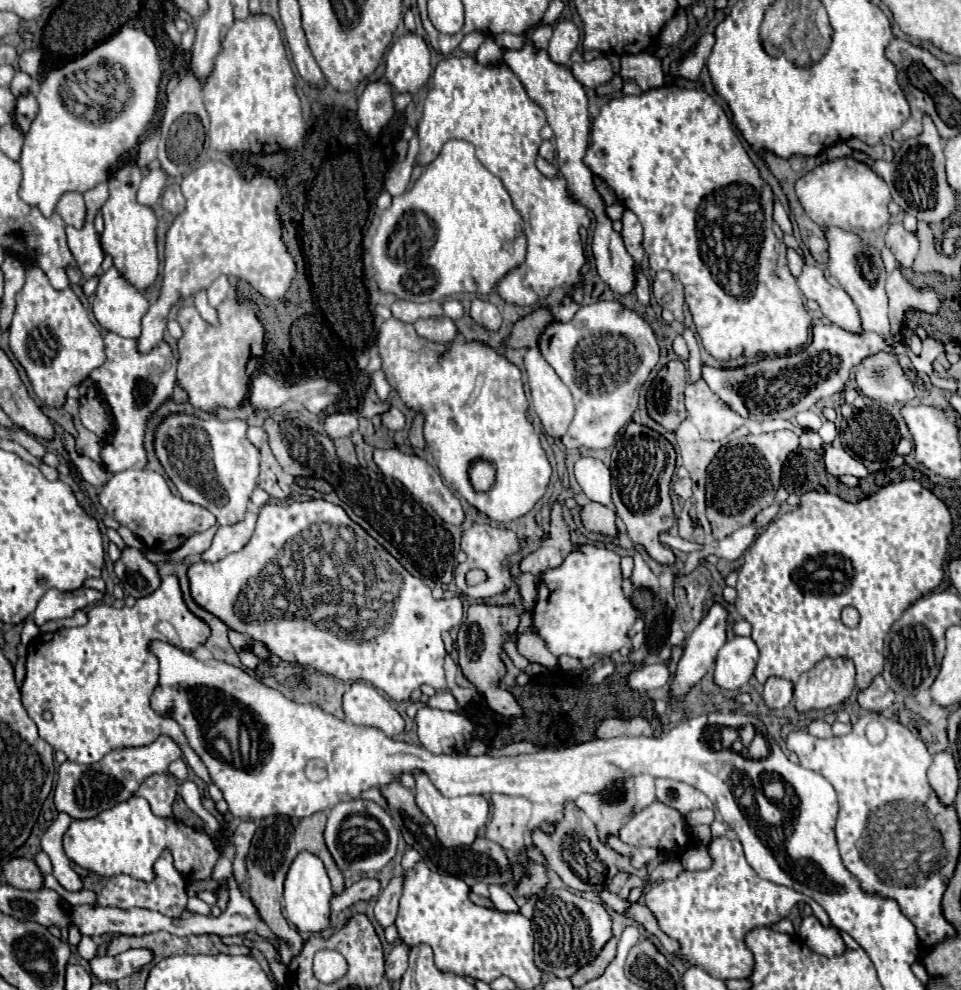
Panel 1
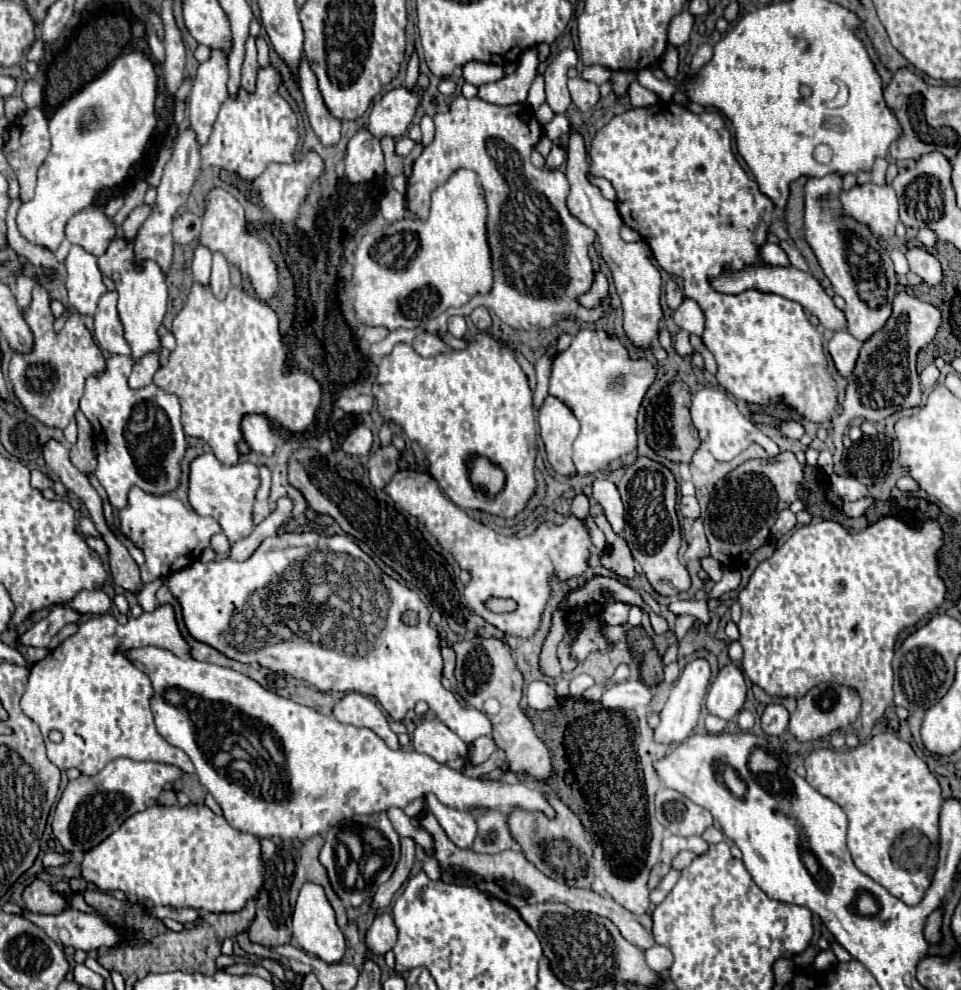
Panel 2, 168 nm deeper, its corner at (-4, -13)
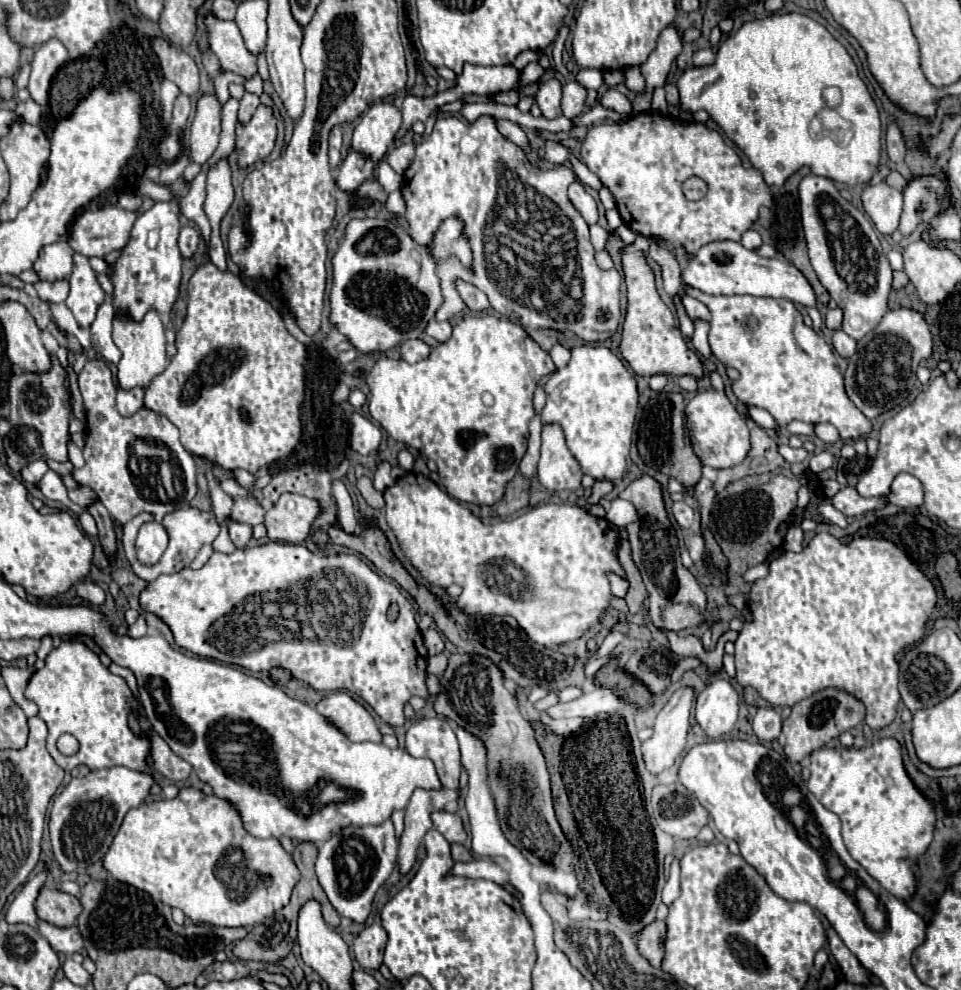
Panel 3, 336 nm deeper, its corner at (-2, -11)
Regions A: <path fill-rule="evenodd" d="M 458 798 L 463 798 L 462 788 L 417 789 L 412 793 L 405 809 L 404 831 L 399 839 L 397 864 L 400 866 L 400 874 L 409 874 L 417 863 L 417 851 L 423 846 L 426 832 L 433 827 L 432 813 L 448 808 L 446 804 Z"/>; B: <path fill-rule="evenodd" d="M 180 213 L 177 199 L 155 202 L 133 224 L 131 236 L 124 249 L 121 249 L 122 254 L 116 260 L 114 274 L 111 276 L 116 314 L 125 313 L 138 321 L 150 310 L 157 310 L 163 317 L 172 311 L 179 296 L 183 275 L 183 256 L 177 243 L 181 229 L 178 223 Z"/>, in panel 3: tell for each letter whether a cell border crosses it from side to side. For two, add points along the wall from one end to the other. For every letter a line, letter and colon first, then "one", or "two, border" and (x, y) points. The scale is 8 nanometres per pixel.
A: one
B: one

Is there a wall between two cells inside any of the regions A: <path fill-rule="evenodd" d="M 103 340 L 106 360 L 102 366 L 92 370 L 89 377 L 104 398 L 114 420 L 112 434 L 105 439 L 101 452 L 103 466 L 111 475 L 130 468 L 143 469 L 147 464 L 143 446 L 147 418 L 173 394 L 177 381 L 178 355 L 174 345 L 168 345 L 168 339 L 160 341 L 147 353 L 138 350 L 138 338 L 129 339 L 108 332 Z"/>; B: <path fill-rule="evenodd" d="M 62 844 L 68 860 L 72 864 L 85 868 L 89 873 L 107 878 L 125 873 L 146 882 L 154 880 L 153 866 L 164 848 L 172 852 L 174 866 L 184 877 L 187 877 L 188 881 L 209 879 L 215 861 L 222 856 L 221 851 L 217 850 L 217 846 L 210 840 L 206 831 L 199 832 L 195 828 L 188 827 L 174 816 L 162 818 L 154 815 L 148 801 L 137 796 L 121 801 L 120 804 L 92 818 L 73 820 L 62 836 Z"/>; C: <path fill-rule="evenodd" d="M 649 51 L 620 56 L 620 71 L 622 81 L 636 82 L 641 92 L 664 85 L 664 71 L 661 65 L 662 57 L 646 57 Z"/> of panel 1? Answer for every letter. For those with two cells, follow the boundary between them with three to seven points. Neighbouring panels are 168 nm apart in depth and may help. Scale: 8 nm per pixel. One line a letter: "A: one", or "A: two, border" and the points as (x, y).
A: one
B: one
C: one

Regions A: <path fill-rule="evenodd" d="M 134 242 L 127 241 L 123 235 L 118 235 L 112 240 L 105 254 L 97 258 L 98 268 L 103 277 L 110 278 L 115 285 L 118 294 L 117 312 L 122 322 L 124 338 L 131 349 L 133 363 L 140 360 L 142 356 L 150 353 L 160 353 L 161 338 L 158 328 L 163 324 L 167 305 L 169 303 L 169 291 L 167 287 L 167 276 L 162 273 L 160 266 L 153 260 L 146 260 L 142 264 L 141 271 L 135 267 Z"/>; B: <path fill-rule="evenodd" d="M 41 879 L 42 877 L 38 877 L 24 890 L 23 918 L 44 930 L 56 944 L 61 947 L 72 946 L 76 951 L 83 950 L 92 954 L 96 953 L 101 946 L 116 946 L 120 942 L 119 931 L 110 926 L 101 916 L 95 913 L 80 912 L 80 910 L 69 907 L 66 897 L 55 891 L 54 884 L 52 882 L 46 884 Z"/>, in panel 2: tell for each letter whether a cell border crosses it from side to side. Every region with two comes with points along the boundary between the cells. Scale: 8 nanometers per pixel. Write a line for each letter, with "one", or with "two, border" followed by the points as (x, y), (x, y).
A: one
B: two, border (68, 908), (55, 914), (25, 911)

